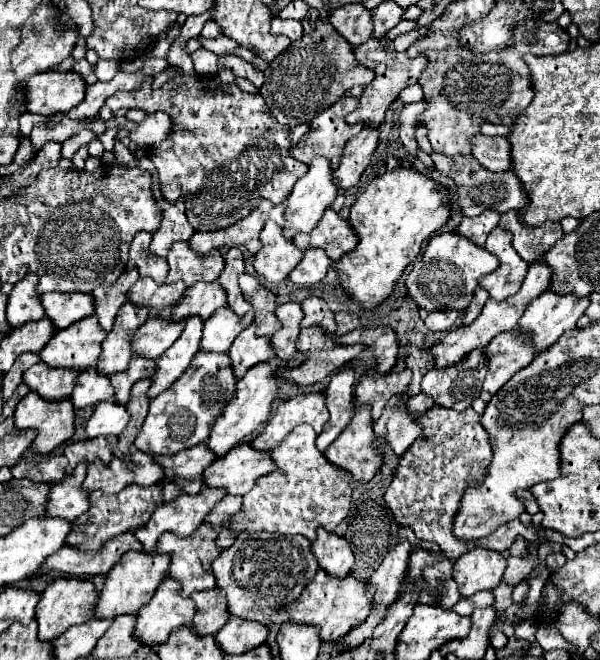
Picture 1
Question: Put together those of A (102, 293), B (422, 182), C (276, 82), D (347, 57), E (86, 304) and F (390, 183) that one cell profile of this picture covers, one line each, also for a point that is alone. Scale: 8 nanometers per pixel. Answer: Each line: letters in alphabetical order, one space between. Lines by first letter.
A
B F
C D
E

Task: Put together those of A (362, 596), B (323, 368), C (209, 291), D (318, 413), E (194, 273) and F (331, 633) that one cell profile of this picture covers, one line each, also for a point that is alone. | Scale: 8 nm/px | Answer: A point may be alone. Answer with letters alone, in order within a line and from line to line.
A F
B
C
D
E

